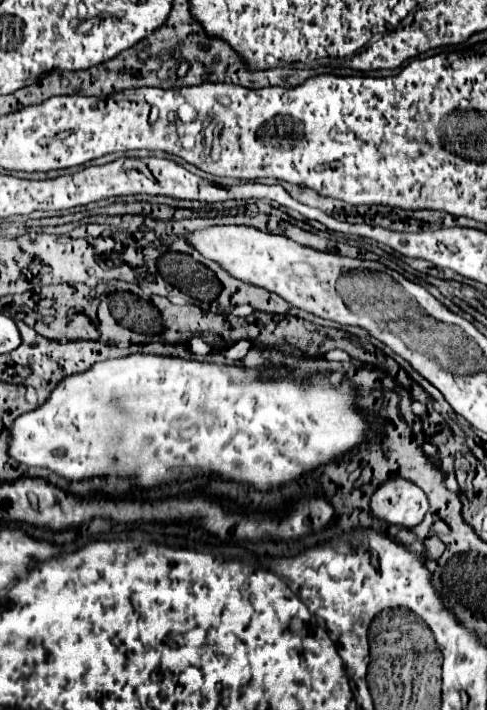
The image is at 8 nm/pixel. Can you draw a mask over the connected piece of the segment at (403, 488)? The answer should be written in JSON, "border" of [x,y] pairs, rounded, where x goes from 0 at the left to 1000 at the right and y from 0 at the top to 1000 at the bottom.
{"border":[[[823,672],[791,677],[762,700],[766,725],[795,737],[828,739],[840,745],[869,734],[877,717],[877,697],[852,680]]]}

